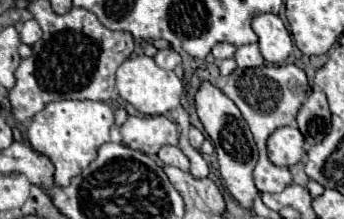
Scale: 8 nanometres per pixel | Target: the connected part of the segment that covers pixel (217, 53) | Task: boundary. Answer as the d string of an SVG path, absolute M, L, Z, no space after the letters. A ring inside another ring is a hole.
M219 43L219 45L215 45L215 49L213 49L213 57L217 59L217 61L223 61L223 59L227 59L227 57L233 57L235 55L235 45L229 45L229 43Z

